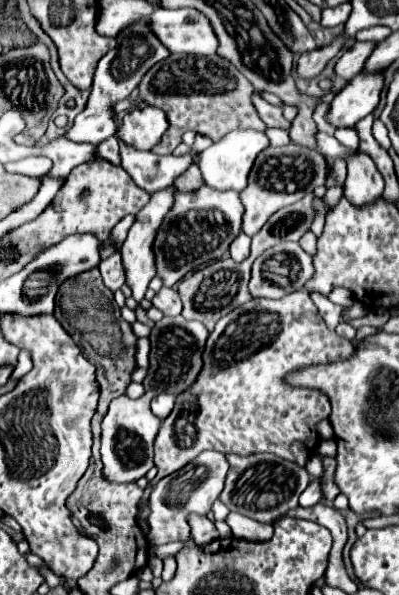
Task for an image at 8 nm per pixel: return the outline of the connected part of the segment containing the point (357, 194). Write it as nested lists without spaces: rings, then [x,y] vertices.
[[[353,152],[347,156],[347,180],[345,180],[345,194],[355,204],[369,204],[375,196],[383,192],[383,178],[375,168],[375,162],[365,152]]]

